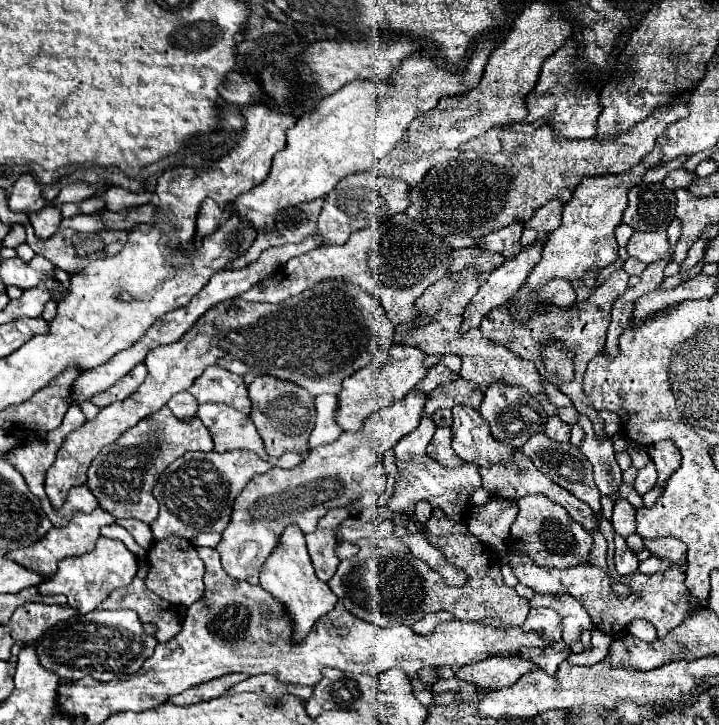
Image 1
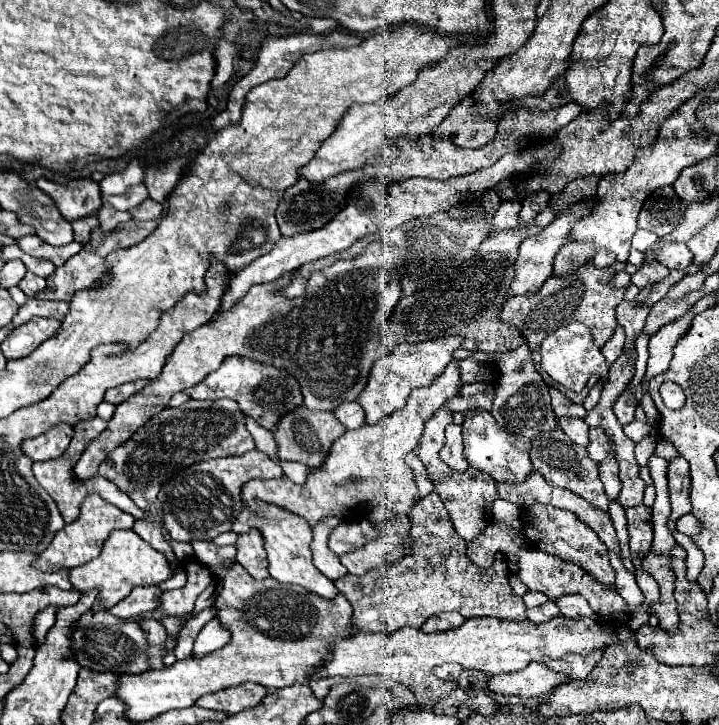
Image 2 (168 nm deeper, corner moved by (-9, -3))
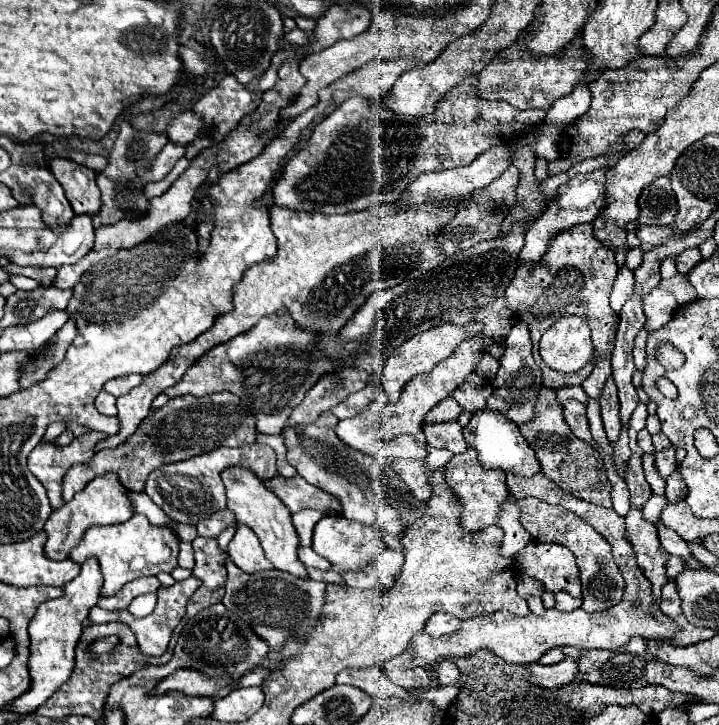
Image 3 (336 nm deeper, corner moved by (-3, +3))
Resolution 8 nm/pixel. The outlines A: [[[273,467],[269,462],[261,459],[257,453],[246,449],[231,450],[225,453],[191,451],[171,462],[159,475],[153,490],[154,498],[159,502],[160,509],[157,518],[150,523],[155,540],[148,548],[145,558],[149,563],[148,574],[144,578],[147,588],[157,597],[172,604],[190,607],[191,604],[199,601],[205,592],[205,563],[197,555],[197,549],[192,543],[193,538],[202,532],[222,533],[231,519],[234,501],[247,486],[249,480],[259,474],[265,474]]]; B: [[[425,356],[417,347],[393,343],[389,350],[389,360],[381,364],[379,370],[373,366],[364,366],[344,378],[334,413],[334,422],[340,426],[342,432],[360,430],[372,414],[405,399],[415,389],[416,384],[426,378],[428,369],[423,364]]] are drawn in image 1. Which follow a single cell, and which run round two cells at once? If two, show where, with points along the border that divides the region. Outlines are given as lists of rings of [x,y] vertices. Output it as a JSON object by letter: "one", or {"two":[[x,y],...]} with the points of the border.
{"A":{"two":[[155,540],[170,534],[192,540]]},"B":"one"}

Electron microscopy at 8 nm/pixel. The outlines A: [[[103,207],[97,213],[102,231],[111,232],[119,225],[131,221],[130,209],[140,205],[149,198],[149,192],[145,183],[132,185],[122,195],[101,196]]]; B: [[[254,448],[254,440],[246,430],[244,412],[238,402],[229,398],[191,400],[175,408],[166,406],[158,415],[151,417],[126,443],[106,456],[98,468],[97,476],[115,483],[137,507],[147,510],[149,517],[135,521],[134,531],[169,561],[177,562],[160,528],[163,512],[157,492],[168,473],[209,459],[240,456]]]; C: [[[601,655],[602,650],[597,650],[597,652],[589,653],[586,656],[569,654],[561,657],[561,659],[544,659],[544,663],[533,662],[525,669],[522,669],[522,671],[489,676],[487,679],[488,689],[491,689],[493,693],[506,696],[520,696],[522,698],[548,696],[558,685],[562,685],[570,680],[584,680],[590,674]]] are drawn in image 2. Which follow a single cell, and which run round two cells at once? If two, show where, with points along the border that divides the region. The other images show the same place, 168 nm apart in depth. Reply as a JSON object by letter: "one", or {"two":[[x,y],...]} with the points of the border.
{"A":{"two":[[103,204],[107,202],[120,210],[128,212]]},"B":"one","C":{"two":[[544,663],[554,670],[567,672],[571,679]]}}

